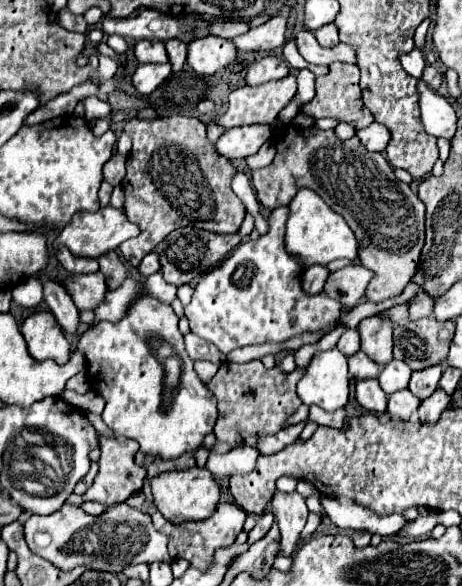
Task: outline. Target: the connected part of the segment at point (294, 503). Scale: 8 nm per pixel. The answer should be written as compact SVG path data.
M276 491L270 501L270 509L276 517L276 523L282 535L280 555L292 555L296 551L300 531L304 529L306 517L308 517L308 507L304 503L304 497L296 491L294 493Z

